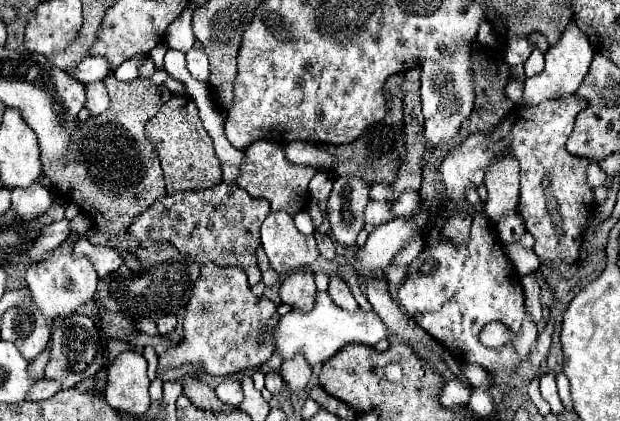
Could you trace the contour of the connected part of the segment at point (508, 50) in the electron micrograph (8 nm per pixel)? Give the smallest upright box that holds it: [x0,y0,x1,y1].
[504,38,532,66]

